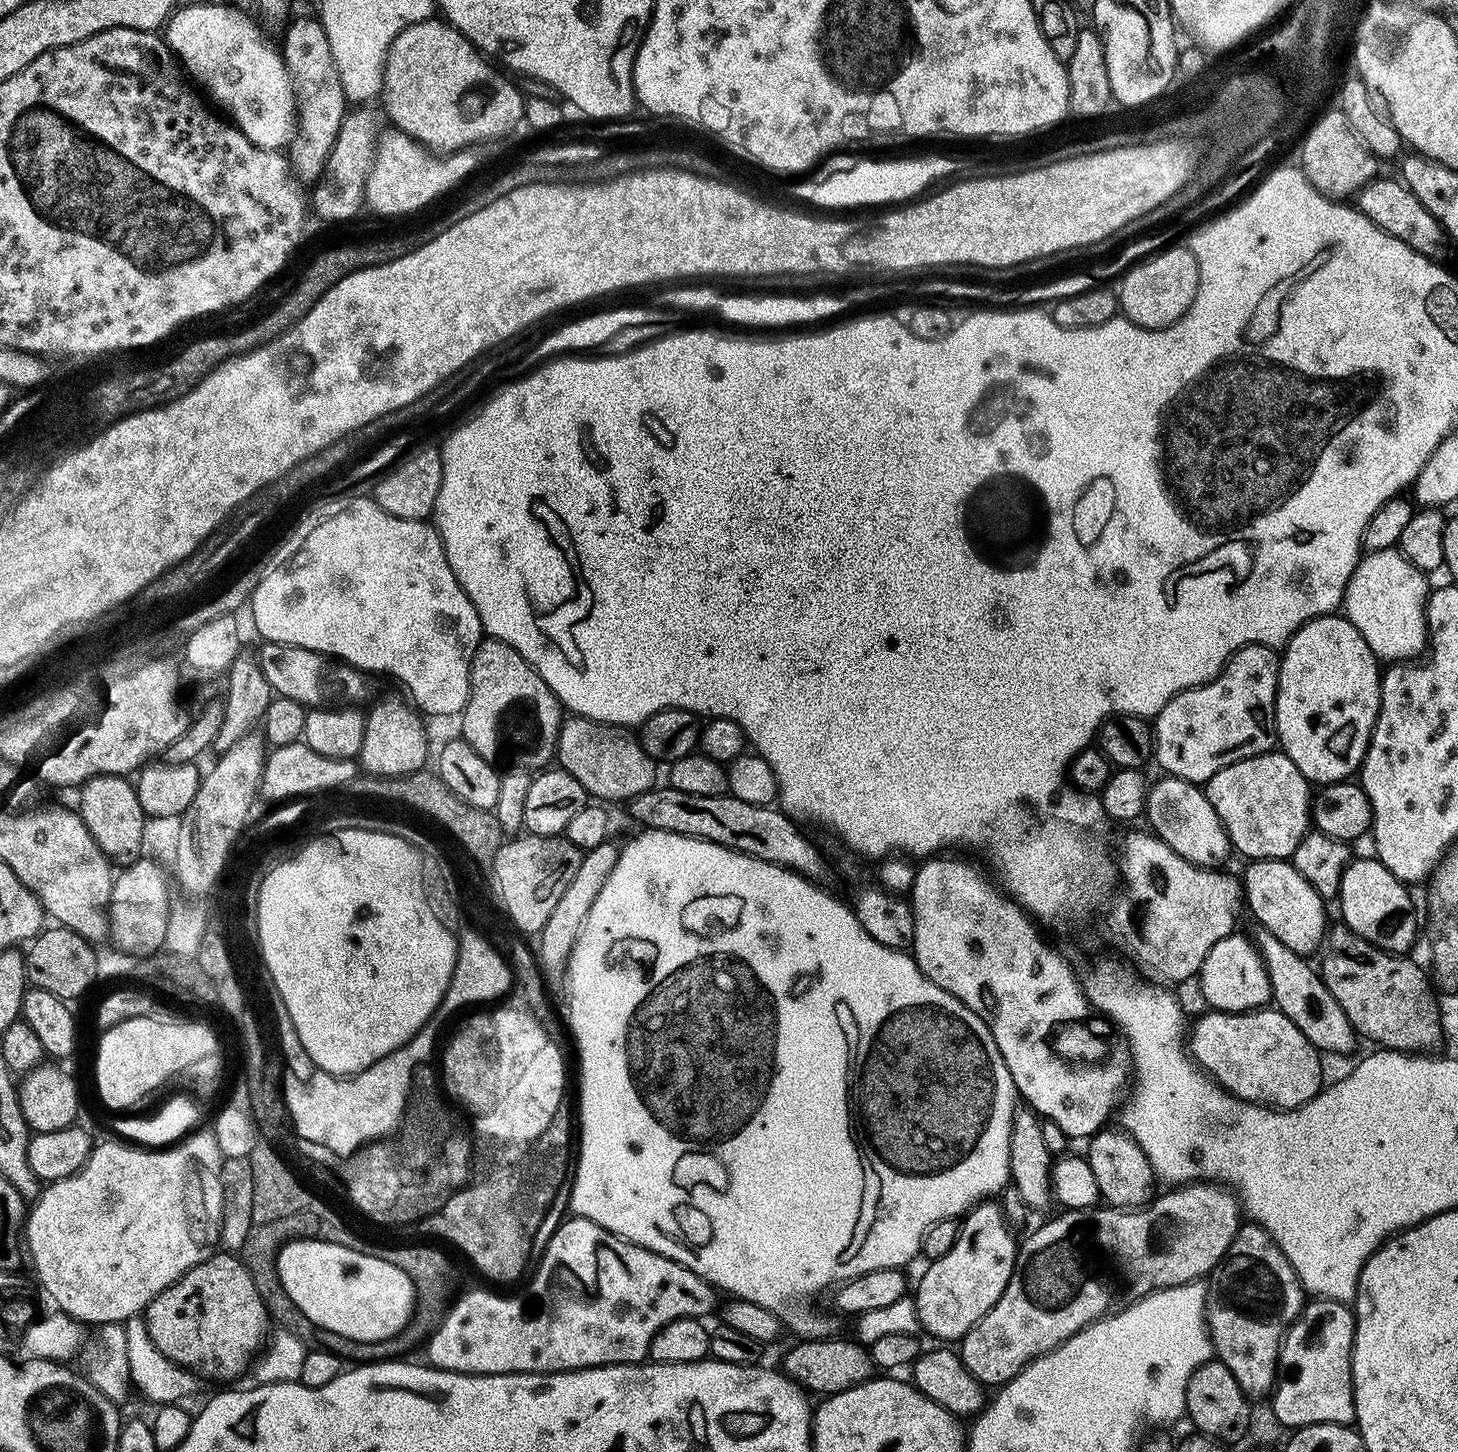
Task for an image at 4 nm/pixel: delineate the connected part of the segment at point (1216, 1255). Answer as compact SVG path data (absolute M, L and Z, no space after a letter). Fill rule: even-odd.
M1193 1182L1173 1187L1169 1192L1172 1192L1169 1196L1157 1195L1151 1202L1131 1210L1111 1206L1095 1206L1076 1211L1064 1210L1060 1212L1062 1213L1061 1216L1056 1216L1053 1220L1048 1220L1045 1224L1038 1225L1025 1240L1021 1239L1016 1253L1016 1264L1012 1267L1010 1282L1006 1282L1006 1290L1002 1290L1002 1298L998 1298L998 1302L994 1302L991 1310L964 1335L963 1340L959 1341L958 1355L966 1371L979 1384L1003 1386L1014 1379L1020 1373L1021 1368L1025 1368L1037 1356L1054 1350L1062 1342L1066 1342L1074 1334L1078 1334L1086 1325L1109 1315L1113 1309L1123 1305L1125 1301L1139 1300L1140 1297L1147 1296L1150 1292L1155 1292L1157 1288L1173 1288L1179 1284L1190 1284L1207 1277L1212 1267L1224 1256L1230 1246L1230 1242L1234 1242L1234 1238L1238 1234L1242 1223L1242 1209L1239 1199L1234 1191L1217 1182ZM1164 1232L1168 1232L1168 1252L1164 1252Z

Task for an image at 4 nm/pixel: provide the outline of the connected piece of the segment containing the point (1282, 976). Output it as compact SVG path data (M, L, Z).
M1257 927L1255 931L1254 943L1269 974L1272 987L1271 1003L1274 1007L1286 1014L1286 1018L1290 1018L1290 1022L1294 1022L1294 1026L1298 1026L1298 1030L1302 1030L1302 1034L1310 1038L1310 1042L1319 1052L1333 1051L1344 1055L1355 1053L1358 1043L1356 1031L1352 1028L1350 1018L1346 1018L1346 1013L1342 1011L1342 1006L1338 1006L1334 994L1326 990L1326 982L1319 971L1313 965L1311 968L1305 957L1290 950L1286 942L1278 942L1278 938L1270 934L1270 930Z

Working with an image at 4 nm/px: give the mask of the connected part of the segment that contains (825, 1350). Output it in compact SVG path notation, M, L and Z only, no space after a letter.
M804 1338L784 1356L782 1371L793 1382L809 1393L820 1392L824 1396L833 1396L847 1388L853 1388L873 1379L874 1365L867 1347L855 1339L849 1340L816 1340L820 1338Z

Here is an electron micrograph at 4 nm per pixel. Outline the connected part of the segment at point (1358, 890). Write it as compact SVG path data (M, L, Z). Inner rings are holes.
M1368 856L1361 860L1349 859L1348 865L1344 867L1338 897L1339 919L1347 928L1354 930L1354 934L1366 938L1366 942L1382 950L1397 954L1411 953L1412 943L1416 940L1416 916L1412 913L1409 885L1390 874L1390 870L1386 870L1380 860Z

